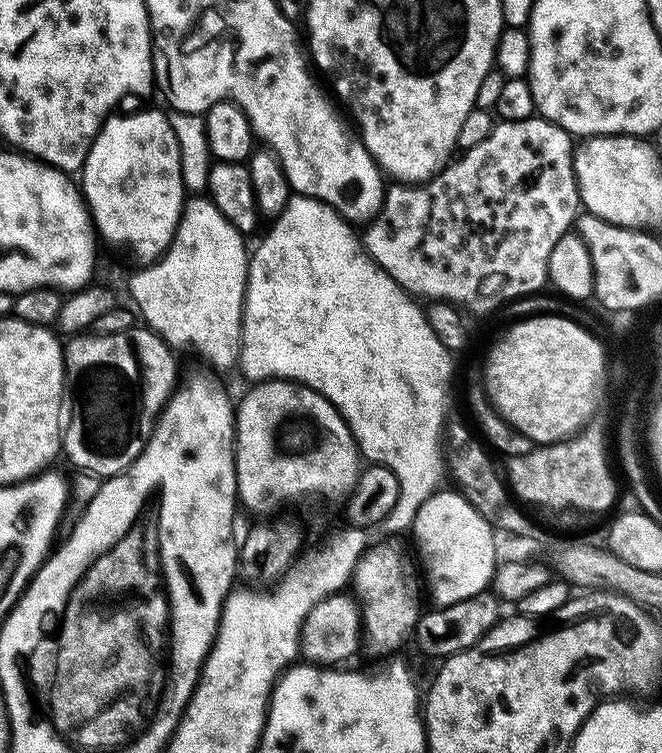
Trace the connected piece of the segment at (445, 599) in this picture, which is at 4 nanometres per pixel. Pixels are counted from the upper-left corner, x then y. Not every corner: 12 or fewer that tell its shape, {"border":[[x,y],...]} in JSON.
{"border":[[459,491],[412,520],[435,607],[485,591],[495,531]]}

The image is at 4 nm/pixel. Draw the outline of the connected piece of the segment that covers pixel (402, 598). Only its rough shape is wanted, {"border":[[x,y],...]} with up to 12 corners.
{"border":[[396,542],[354,565],[362,632],[409,639],[422,615],[415,568]]}

